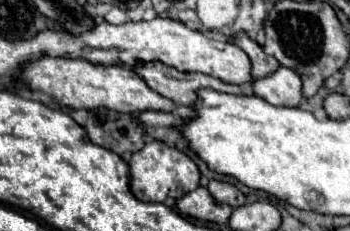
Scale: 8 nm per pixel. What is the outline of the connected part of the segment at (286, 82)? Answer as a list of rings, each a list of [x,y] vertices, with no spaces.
[[[279,68],[275,74],[267,78],[259,78],[253,82],[253,92],[267,100],[273,106],[287,106],[287,108],[299,108],[303,104],[303,90],[301,90],[301,78],[297,72],[291,72],[289,68]]]

